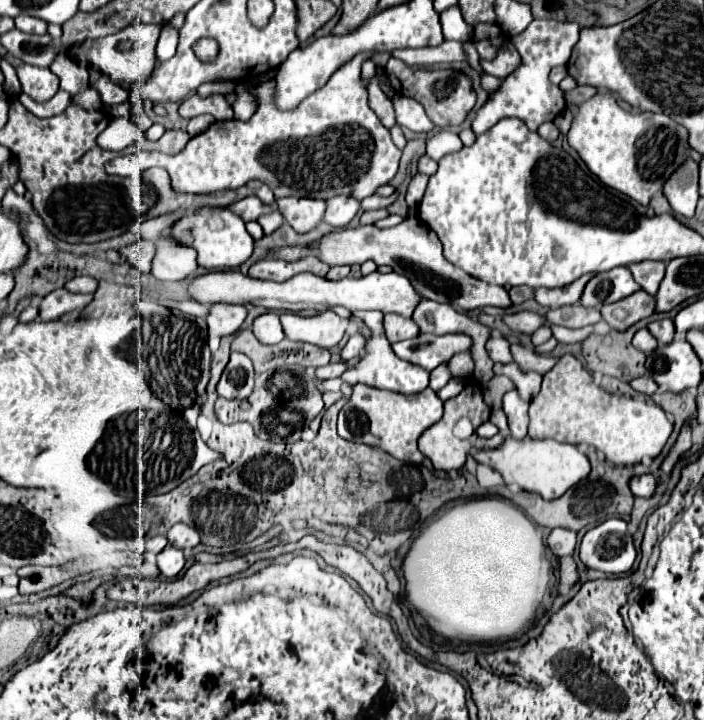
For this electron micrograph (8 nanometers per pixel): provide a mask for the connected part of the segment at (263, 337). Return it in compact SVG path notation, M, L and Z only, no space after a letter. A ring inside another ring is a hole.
M266 312L262 316L258 316L254 320L254 326L252 326L256 338L262 342L262 344L278 344L282 342L286 336L282 332L282 324L280 324L280 316L276 312Z

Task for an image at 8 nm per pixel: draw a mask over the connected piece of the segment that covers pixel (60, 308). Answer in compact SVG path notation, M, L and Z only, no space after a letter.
M66 288L54 290L48 296L42 298L40 302L40 320L50 322L58 320L62 314L72 312L72 310L82 310L88 306L88 294L72 294Z

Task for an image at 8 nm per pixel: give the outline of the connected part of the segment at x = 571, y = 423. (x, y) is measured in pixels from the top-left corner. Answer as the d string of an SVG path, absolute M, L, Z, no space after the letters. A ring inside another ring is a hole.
M564 354L560 362L544 374L542 390L530 402L530 438L554 438L568 444L586 442L604 452L606 460L616 466L638 464L644 456L656 458L672 430L674 424L660 406L606 392L592 382L592 374L570 354Z

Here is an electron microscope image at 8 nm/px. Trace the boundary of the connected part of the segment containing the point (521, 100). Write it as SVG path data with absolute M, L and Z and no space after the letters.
M534 20L522 34L518 34L514 44L522 56L522 64L508 78L504 78L502 88L490 94L486 104L476 112L476 118L472 120L474 134L486 132L502 118L520 118L530 130L538 130L540 124L554 120L566 108L566 100L560 86L552 84L548 74L554 66L568 64L578 36L580 24L560 20Z

